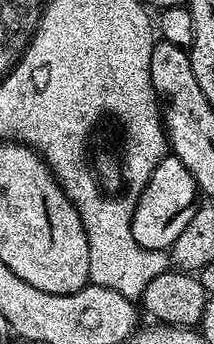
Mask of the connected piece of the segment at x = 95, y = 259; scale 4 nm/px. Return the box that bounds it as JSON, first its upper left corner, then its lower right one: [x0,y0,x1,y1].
[59,161,169,300]

